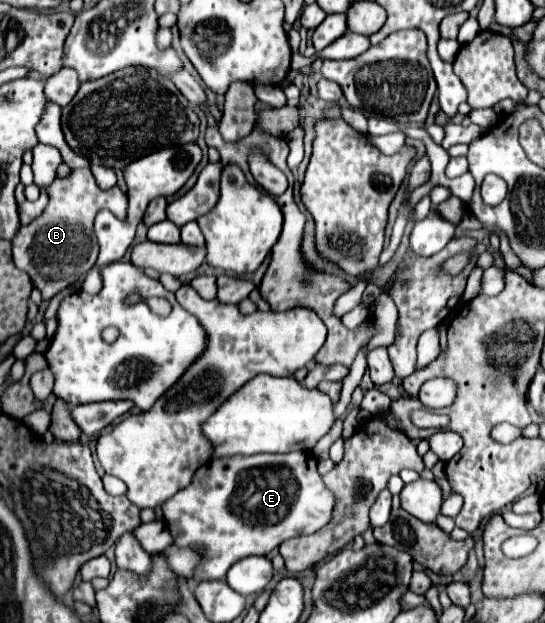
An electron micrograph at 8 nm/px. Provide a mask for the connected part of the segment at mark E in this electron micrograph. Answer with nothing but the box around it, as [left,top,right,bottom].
[162,451,336,583]

